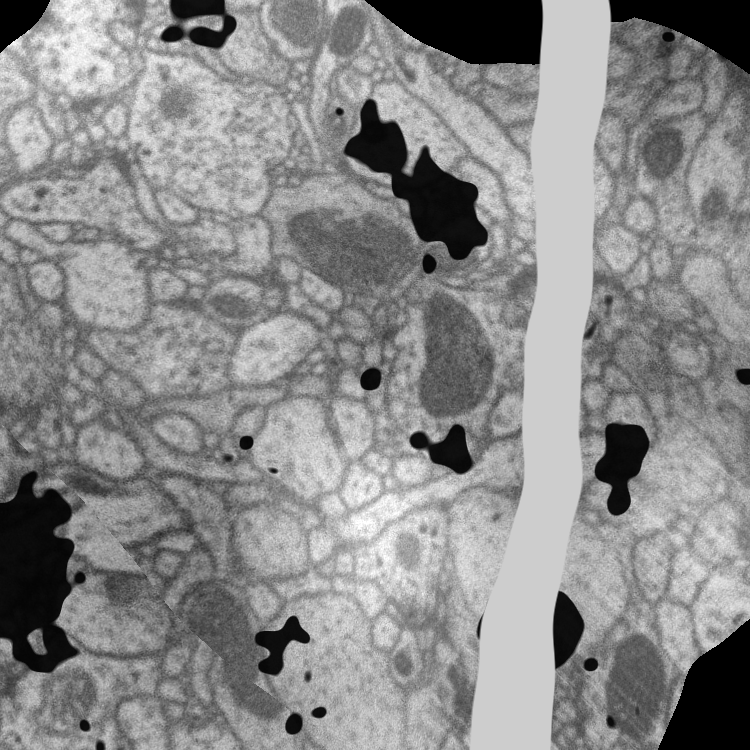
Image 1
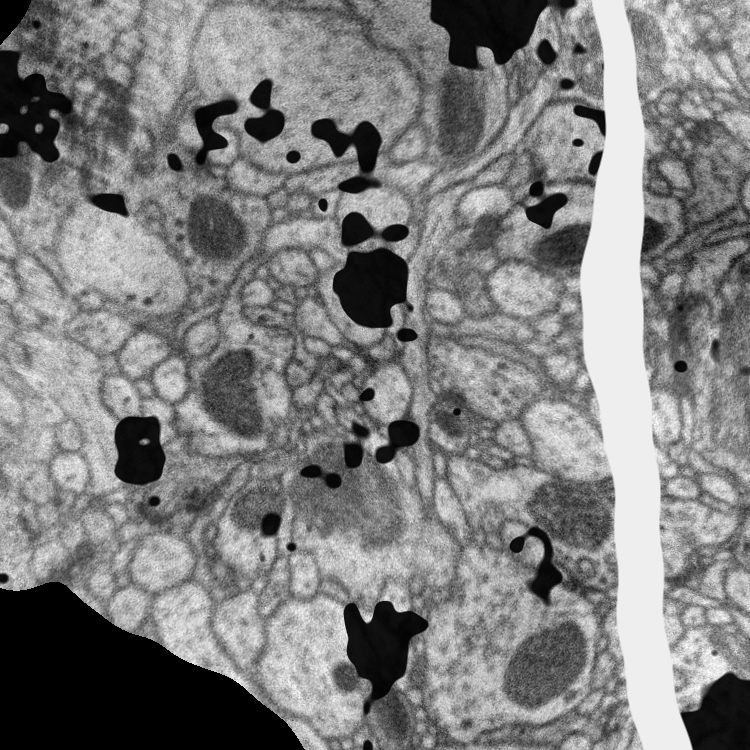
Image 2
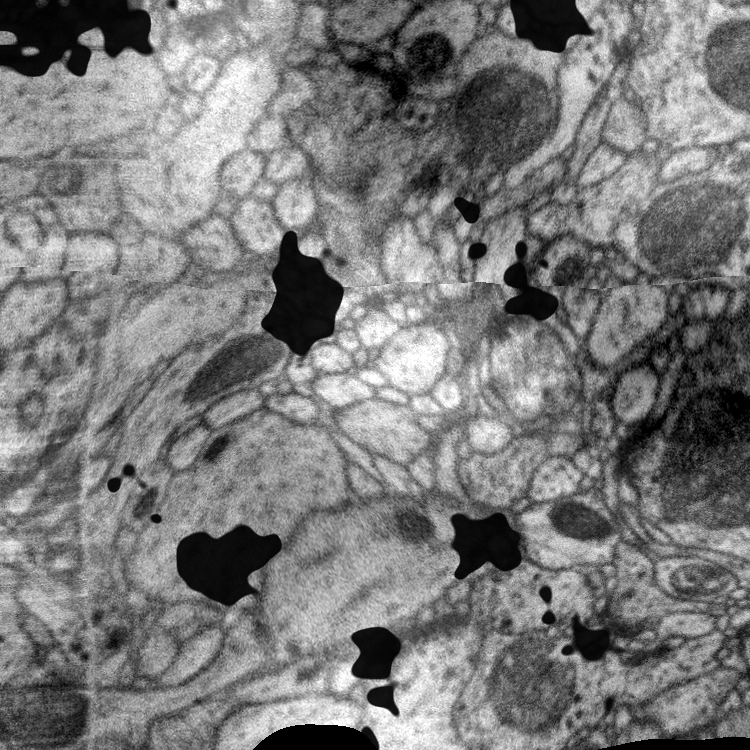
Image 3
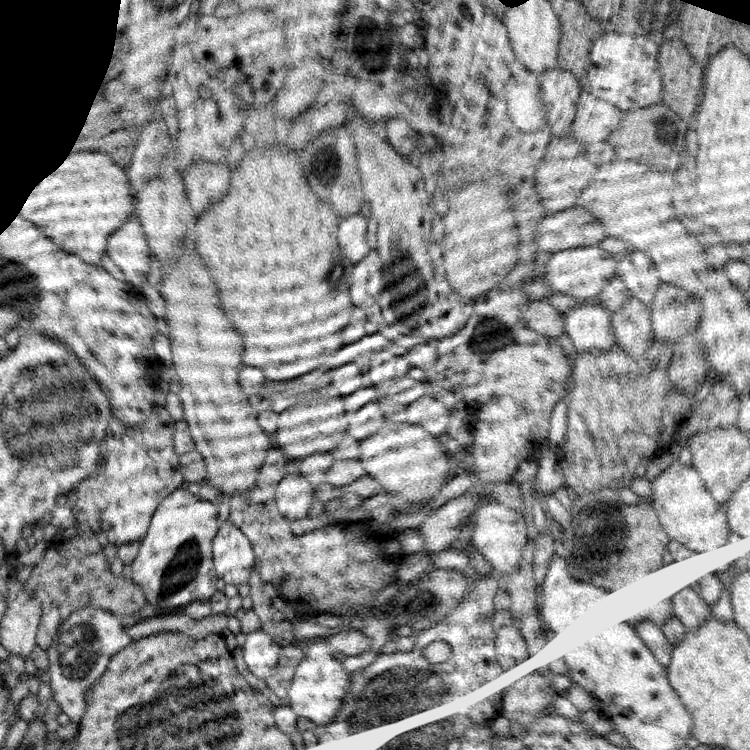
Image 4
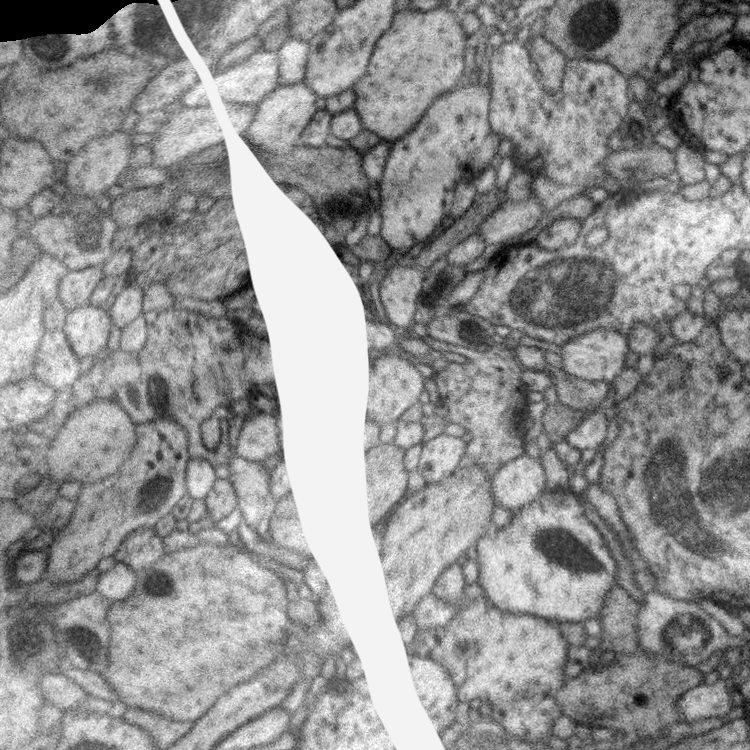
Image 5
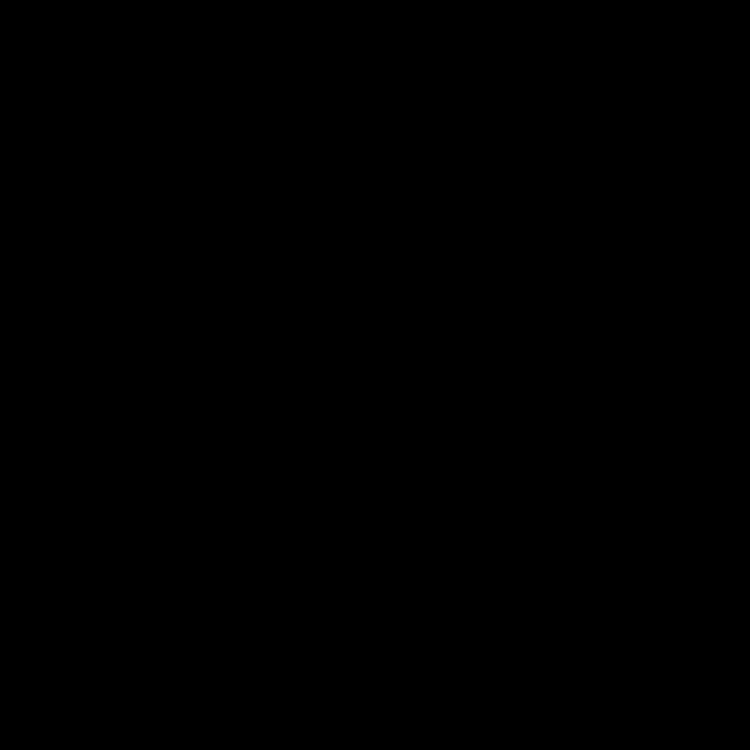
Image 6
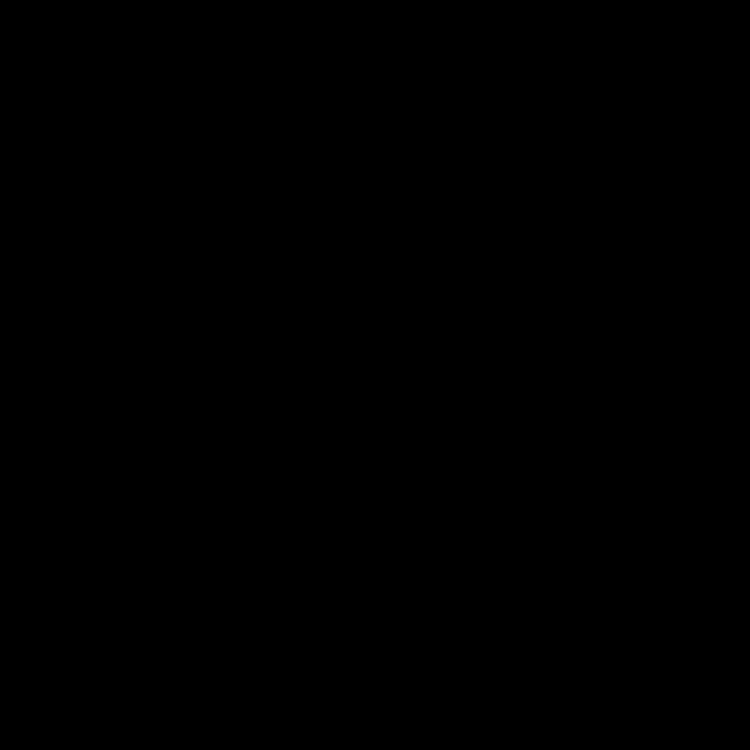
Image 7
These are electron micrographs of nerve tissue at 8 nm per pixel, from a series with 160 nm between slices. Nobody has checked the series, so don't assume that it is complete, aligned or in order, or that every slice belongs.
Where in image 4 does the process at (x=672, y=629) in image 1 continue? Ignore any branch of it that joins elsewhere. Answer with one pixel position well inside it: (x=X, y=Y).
(x=560, y=87)

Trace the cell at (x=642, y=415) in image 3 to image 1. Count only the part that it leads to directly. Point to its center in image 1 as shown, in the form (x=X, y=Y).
(x=44, y=277)

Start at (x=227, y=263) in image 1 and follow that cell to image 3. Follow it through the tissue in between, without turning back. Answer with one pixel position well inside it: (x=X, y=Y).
(x=600, y=162)

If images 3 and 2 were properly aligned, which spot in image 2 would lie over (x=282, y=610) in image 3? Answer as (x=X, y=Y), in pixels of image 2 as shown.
(x=408, y=15)

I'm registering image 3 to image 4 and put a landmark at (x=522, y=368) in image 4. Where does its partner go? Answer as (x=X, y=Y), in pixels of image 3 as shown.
(x=366, y=254)

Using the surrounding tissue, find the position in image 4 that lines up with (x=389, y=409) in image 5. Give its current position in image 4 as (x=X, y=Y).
(x=384, y=467)

